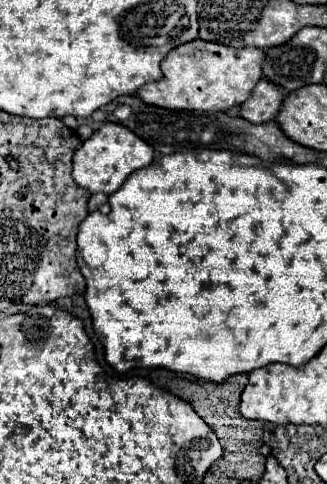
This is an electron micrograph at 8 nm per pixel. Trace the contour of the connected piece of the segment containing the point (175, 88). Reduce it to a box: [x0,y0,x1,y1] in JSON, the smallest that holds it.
[137,39,265,111]

